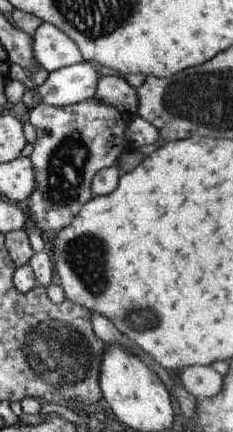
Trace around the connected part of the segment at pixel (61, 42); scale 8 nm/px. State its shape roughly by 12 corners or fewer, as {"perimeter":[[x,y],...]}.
{"perimeter":[[41,22],[31,38],[48,73],[83,60],[74,42]]}

